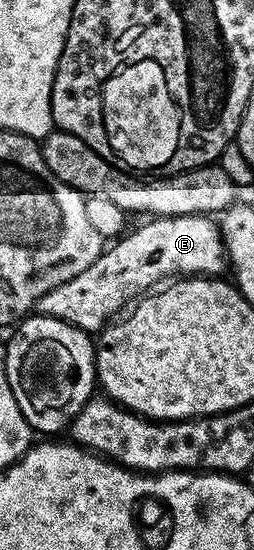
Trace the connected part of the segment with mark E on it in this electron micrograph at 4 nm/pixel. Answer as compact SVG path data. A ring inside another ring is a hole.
M208 215L204 216L159 216L156 218L146 219L145 224L141 224L137 229L126 231L120 238L114 239L113 244L102 251L99 258L95 258L95 262L91 262L91 266L87 266L87 270L83 270L83 274L75 274L75 278L71 278L71 282L63 282L63 286L57 286L53 290L48 291L43 298L37 300L36 311L40 315L57 317L60 320L66 321L68 324L75 325L77 328L83 329L85 332L90 334L100 333L101 329L105 327L110 320L118 315L125 307L125 300L132 301L150 290L156 289L162 282L168 281L170 278L188 278L191 276L204 276L206 278L217 278L222 275L221 272L226 271L227 268L227 257L225 254L225 243L221 240L221 229L216 219L210 218Z

